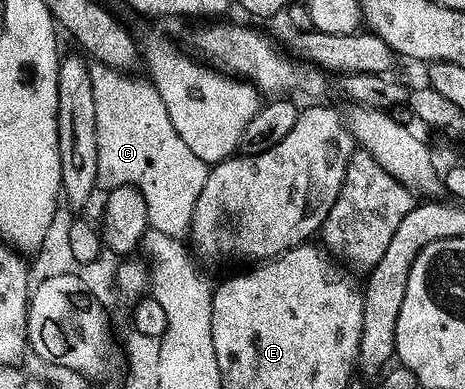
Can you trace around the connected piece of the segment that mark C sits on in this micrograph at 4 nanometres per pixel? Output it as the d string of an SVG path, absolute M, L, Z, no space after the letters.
M93 62L88 68L94 89L94 113L98 117L98 177L101 188L111 189L132 184L145 197L148 209L148 226L158 233L166 233L181 241L189 238L192 229L194 207L202 185L206 185L209 164L203 163L178 137L178 129L166 113L166 105L147 78L135 79L135 74L116 71L104 63Z

